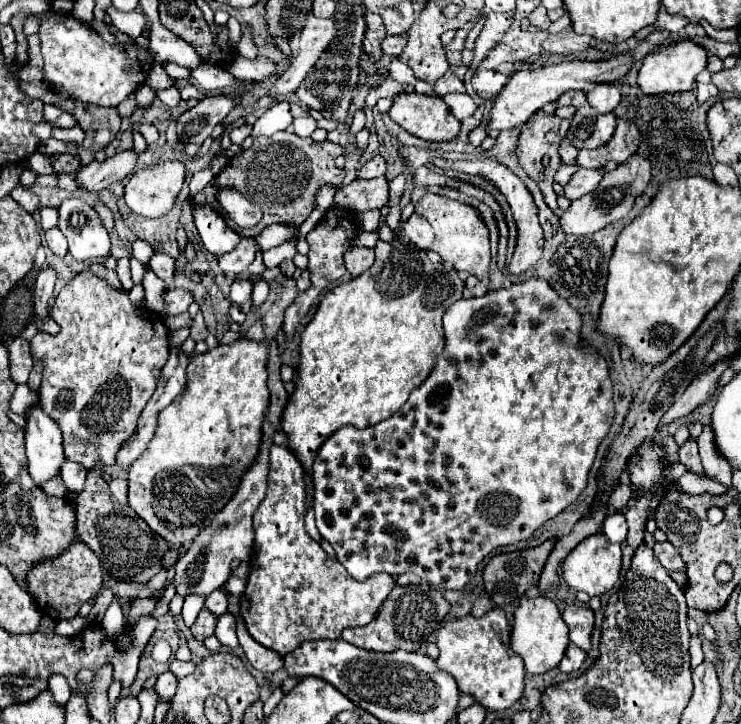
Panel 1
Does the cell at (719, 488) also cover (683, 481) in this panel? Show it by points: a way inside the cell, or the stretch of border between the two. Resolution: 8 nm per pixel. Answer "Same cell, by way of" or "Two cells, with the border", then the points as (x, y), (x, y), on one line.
Same cell, by way of (701, 483)

